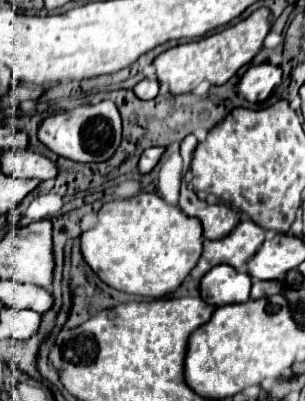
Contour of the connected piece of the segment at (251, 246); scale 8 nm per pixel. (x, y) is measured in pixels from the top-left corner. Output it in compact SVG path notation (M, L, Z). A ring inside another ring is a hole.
M241 216L241 222L239 226L235 226L233 232L229 232L219 240L203 242L203 254L189 276L199 280L207 270L211 270L217 264L229 264L235 270L243 272L247 258L251 258L259 250L263 240L265 240L265 230L259 230L259 226L251 222L251 218L243 220Z

